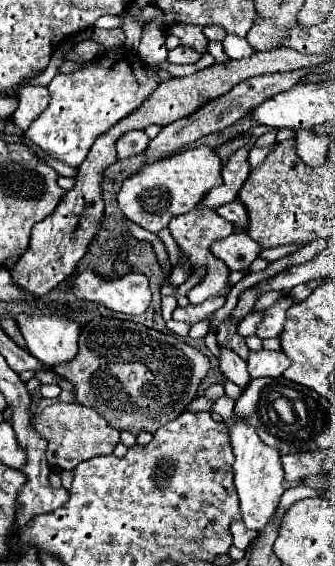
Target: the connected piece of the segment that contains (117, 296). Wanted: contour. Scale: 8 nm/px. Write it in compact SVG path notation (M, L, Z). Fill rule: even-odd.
M85 266L85 268L81 268L81 270L71 278L69 288L71 288L71 292L73 292L77 298L81 298L81 300L97 302L97 304L107 306L107 308L111 308L111 310L115 310L115 312L123 312L123 314L131 314L131 316L143 314L143 312L149 308L149 304L151 304L149 278L147 278L145 274L141 274L141 272L129 272L129 274L121 276L121 278L111 280L111 278L99 276L93 268Z

